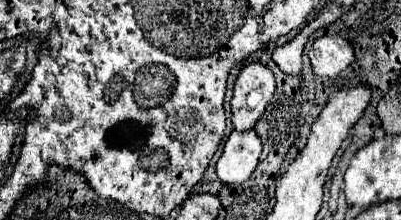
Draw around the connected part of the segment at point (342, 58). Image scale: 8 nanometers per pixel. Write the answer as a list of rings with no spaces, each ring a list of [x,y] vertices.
[[[325,35],[311,45],[309,61],[315,75],[335,79],[355,61],[355,53],[347,39]]]

